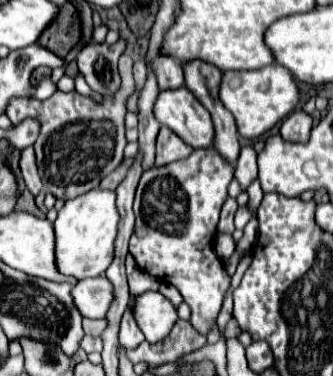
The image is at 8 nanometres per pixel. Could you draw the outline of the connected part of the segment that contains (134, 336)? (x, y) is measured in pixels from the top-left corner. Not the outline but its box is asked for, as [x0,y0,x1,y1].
[119,308,145,350]

